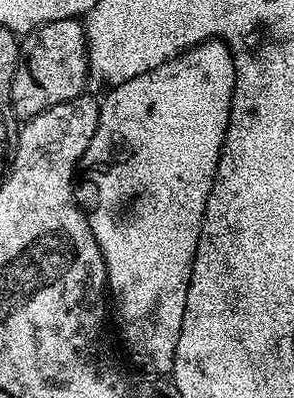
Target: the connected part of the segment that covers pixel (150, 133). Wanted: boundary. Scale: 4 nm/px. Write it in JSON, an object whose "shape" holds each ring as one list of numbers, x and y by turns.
{"shape":[[213,39,213,40,210,40,210,41,204,41,204,42,202,42,202,43,201,43,201,45,193,45,193,46,191,46,191,47,189,47,189,48,187,48,187,49,185,49,185,50,183,50,183,51,182,51,182,52,180,52,180,54,179,54,179,55,178,55,178,56,177,56,177,57,171,57,171,58,170,58,170,59,169,59,169,61,167,61,167,62,166,62,166,63,162,63,162,64,161,64,161,65,159,65,159,66,158,66,158,67,154,67,154,68,153,68,153,69,151,69,151,70,150,70,150,71,146,71,146,72,145,72,145,73,143,73,143,74,142,74,142,75,134,75,134,79,126,79,126,83,122,83,122,84,121,84,121,85,113,85,113,86,111,86,111,88,109,88,109,89,108,89,108,90,107,90,107,92,105,92,105,93,104,93,104,94,103,94,103,96,104,96,104,95,105,95,105,97,102,97,102,100,101,100,101,101,100,101,100,114,99,114,99,115,98,115,98,127,97,127,97,128,96,128,96,130,95,130,95,131,94,131,94,139,90,139,90,147,86,147,86,151,85,151,85,152,84,152,84,158,82,158,82,160,81,160,81,161,80,161,80,164,79,164,79,166,78,166,78,180,77,180,77,181,76,181,76,182,75,182,75,185,74,185,74,188,75,188,75,190,76,190,76,202,77,202,77,203,79,203,79,205,80,205,80,210,82,210,82,211,83,211,83,212,84,212,84,216,85,216,85,217,87,217,87,219,88,219,88,226,89,226,89,227,90,227,90,231,91,231,91,232,92,232,92,234,93,234,93,235,94,235,94,239,95,239,95,240,96,240,96,242,97,242,97,243,98,243,98,247,99,247,99,248,100,248,100,250,101,250,101,251,102,251,102,255,103,255,103,256,104,256,104,262,105,262,105,263,106,263,106,271,107,271,107,272,108,272,108,293,109,293,109,294,110,294,110,301,111,301,111,304,112,304,112,305,113,305,113,306,114,306,114,317,115,317,115,320,116,320,116,317,117,317,117,319,118,319,118,320,120,320,120,337,121,337,121,338,120,338,120,337,119,337,119,340,120,340,120,341,121,341,121,342,122,342,122,345,123,345,123,341,122,341,122,340,124,340,124,345,125,345,125,347,126,347,126,348,128,348,128,349,129,349,129,351,130,351,130,352,132,352,132,357,133,357,133,359,134,359,134,360,136,360,136,361,137,361,137,363,138,363,138,364,140,364,140,365,145,365,145,367,146,367,146,368,148,368,148,369,153,369,153,371,154,371,154,372,156,372,156,373,153,373,153,374,156,374,156,375,168,375,168,374,171,374,171,372,172,372,172,364,173,364,173,363,174,363,174,351,178,351,178,335,179,335,179,334,180,334,180,332,181,332,181,331,182,331,182,315,183,315,183,314,184,314,184,312,185,312,185,311,186,311,186,291,187,291,187,290,188,290,188,288,189,288,189,287,190,287,190,275,191,275,191,274,192,274,192,270,193,270,193,268,192,268,192,264,193,264,193,263,194,263,194,255,195,255,195,254,196,254,196,248,197,248,197,247,198,247,198,243,199,243,199,242,200,242,200,228,201,228,201,227,202,227,202,223,203,223,203,222,204,222,204,212,205,212,205,211,206,211,206,203,207,203,207,202,208,202,208,196,209,196,209,195,210,195,210,191,211,191,211,190,212,190,212,188,213,188,213,187,214,187,214,179,215,179,215,178,216,178,216,168,217,168,217,167,218,167,218,159,219,159,219,158,220,158,220,153,221,153,221,152,222,152,222,150,224,150,224,136,225,136,225,135,226,135,226,131,227,131,227,130,228,130,228,120,229,120,229,119,230,119,230,107,231,107,231,106,232,106,232,92,233,92,233,91,234,91,234,87,235,87,235,86,236,86,236,58,235,58,235,56,234,56,234,53,233,53,233,50,232,50,232,49,231,49,231,48,230,48,230,49,229,49,229,50,228,50,228,49,227,49,227,48,228,48,228,47,229,47,229,46,228,46,228,45,227,45,227,44,225,44,225,42,222,42,222,41,217,41,217,40,215,40,215,39]]}

